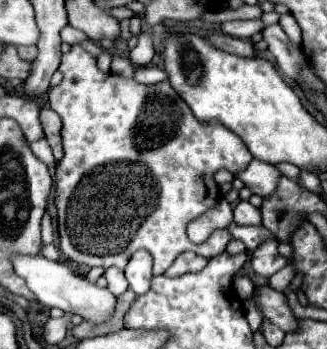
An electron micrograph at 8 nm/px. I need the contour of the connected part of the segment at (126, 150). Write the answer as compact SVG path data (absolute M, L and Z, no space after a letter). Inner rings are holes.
M71 46L71 50L67 54L63 54L61 58L61 66L59 66L59 72L63 74L63 84L59 84L57 88L51 88L49 90L49 106L61 116L62 129L61 138L63 150L65 150L65 156L61 159L61 162L57 164L57 170L55 170L55 204L57 204L57 214L59 214L59 238L61 238L61 252L69 258L69 260L75 260L79 264L87 264L87 266L103 266L103 268L109 268L109 266L115 266L115 268L125 268L125 264L129 262L131 254L137 252L137 250L147 250L155 264L153 264L153 272L155 276L163 274L171 264L173 260L181 254L181 252L195 252L203 258L213 258L217 254L221 254L225 250L225 246L229 244L231 240L231 234L227 230L217 230L205 244L193 244L189 238L187 238L187 224L195 218L199 218L203 212L207 212L209 208L213 208L217 204L217 200L221 198L221 192L219 192L219 186L215 184L213 180L213 174L221 168L227 168L229 172L239 172L241 168L245 168L245 164L249 164L249 160L253 160L251 152L247 150L247 146L243 144L243 140L229 132L229 128L221 126L221 122L199 122L193 112L189 110L189 106L181 100L181 96L177 96L177 92L173 92L171 84L165 80L161 84L155 84L155 86L145 86L145 84L139 84L135 82L133 78L121 78L121 76L115 76L111 72L101 72L97 68L97 62L95 58L85 52L81 46Z

